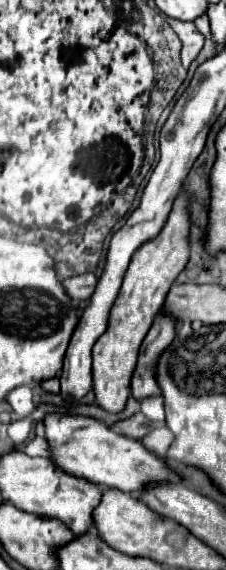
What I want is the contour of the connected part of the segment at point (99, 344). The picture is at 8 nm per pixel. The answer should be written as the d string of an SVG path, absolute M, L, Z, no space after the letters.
M183 192L173 204L173 210L167 218L165 228L161 234L143 244L143 250L137 250L127 272L123 278L121 292L111 308L109 316L109 328L103 332L103 336L93 346L93 390L95 390L95 402L105 408L107 412L119 412L123 410L127 402L127 388L131 382L131 372L137 364L139 346L149 332L153 318L159 314L159 308L163 306L163 300L175 282L177 274L185 268L189 258L189 246L187 246L187 234L189 234L189 216L187 216L187 200Z

